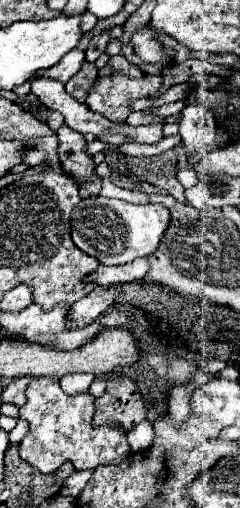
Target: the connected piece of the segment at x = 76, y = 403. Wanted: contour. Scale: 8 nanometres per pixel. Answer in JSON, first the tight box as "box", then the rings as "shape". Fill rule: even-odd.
{"box":[20,377,130,473],"shape":[[[42,377],[30,381],[30,385],[26,387],[26,403],[20,407],[20,419],[26,419],[30,423],[30,431],[20,443],[20,457],[28,461],[32,467],[36,467],[40,473],[54,473],[64,461],[70,461],[76,469],[96,469],[98,465],[124,461],[124,457],[130,455],[126,433],[120,427],[110,427],[110,425],[92,427],[92,415],[94,415],[94,397],[90,393],[66,395],[60,389],[56,377]]]}

